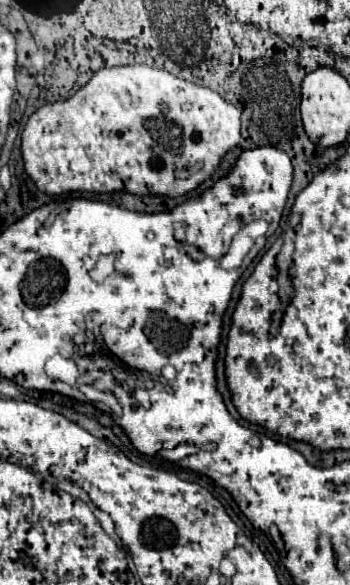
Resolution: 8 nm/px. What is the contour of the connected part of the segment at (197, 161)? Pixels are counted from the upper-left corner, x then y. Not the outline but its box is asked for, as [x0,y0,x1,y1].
[21,65,241,197]

